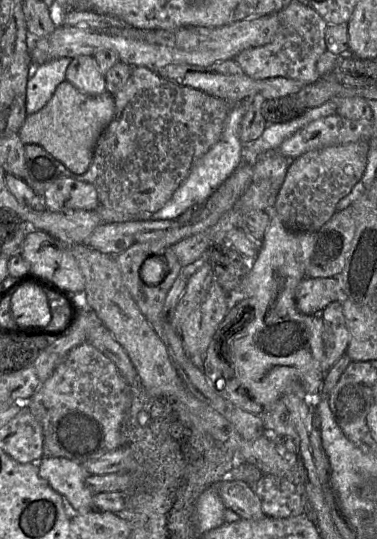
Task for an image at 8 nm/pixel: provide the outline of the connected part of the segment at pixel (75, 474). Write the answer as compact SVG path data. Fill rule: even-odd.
M45 457L36 464L40 477L64 499L72 513L94 510L94 493L85 483L90 474L82 465L64 458Z

